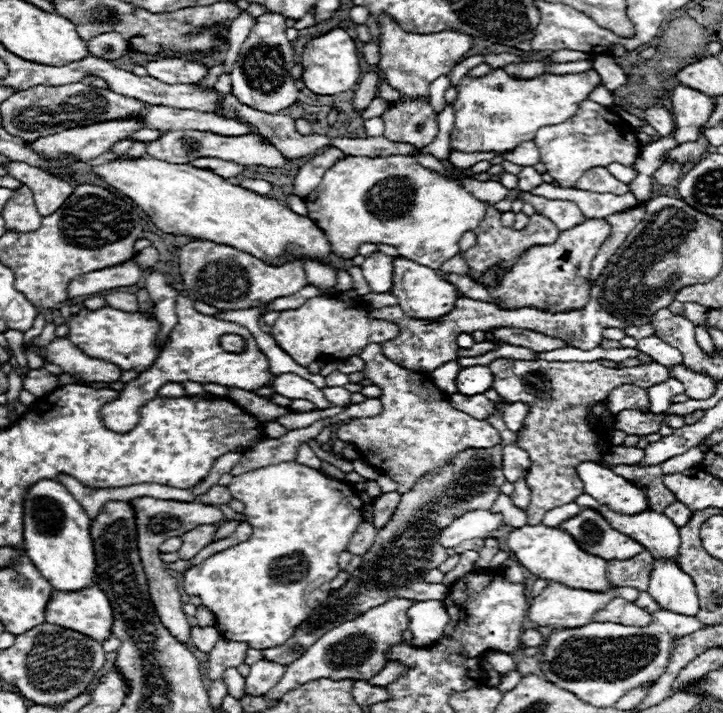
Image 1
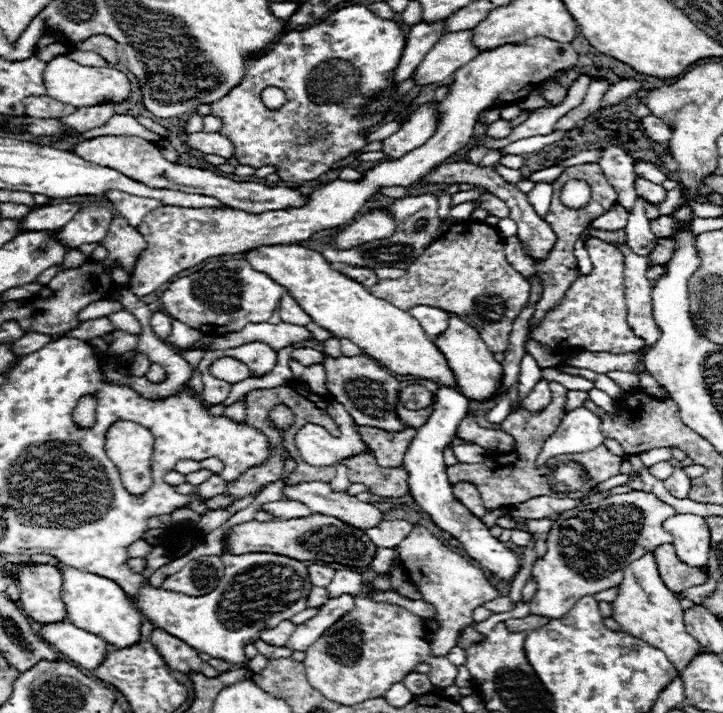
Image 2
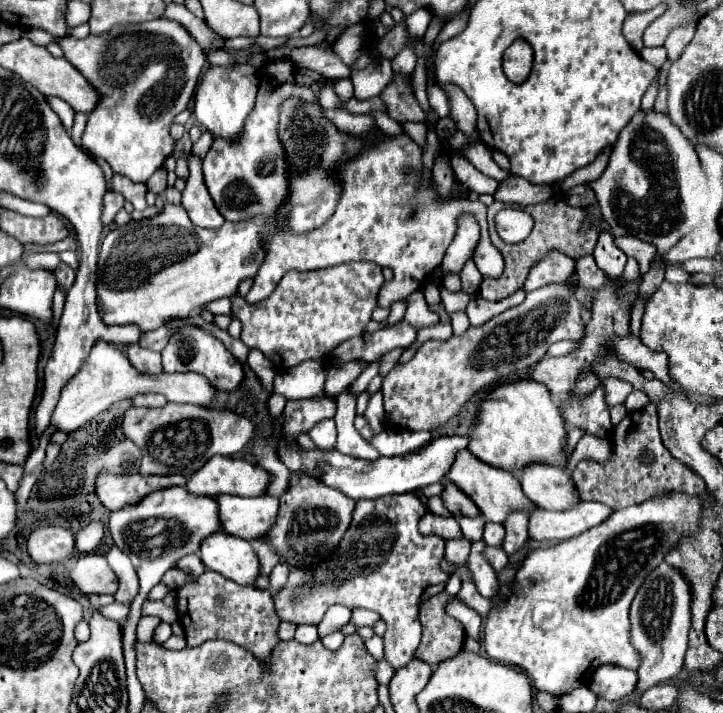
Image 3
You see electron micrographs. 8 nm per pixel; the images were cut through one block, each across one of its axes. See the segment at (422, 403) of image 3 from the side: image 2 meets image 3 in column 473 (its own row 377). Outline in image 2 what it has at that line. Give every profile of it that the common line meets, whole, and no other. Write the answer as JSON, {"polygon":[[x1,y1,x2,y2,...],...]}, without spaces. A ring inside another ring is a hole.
{"polygon":[[340,356,340,358,324,358,322,366,326,368,326,388,340,402,358,426,372,426,386,432,400,432,408,428,396,414,396,394,400,380,388,368,380,366,376,360,368,356]]}

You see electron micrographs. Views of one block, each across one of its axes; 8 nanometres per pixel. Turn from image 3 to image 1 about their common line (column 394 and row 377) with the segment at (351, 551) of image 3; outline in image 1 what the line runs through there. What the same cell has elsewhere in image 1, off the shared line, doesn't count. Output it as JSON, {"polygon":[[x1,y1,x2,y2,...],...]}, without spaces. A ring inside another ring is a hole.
{"polygon":[[496,358,494,362,490,362,492,374,496,376,496,384,492,384,492,388,510,402,526,402,532,404,530,406,530,414,524,422,524,428,518,432,518,444,520,448,524,448,532,460,526,482,528,488,532,492,532,502,528,506,528,524,540,524,544,514,556,506,568,504,572,502,576,496,584,494,584,486,578,478,578,464,580,460,600,460,602,452,596,450,594,446,594,438,602,434,602,430,598,430,586,416,586,406,590,406,592,402,602,402,608,398,608,394,622,386,622,384,636,384,640,388,650,388,656,386,660,382,666,382,668,372,662,364,650,364,650,366,632,366,632,368,606,368,600,366,598,362,546,362,546,360,538,360,538,362,524,362,524,360,506,360,506,358]]}

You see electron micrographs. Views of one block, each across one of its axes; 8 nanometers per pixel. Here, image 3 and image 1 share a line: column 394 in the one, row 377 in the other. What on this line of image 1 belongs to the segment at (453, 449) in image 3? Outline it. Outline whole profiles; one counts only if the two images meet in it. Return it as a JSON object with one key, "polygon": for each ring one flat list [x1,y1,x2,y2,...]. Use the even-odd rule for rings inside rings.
{"polygon":[[488,366,462,368,458,372,458,378,456,378,458,392,464,396,484,394,488,388,492,388,492,382,494,382,494,376,492,376,492,370]]}

